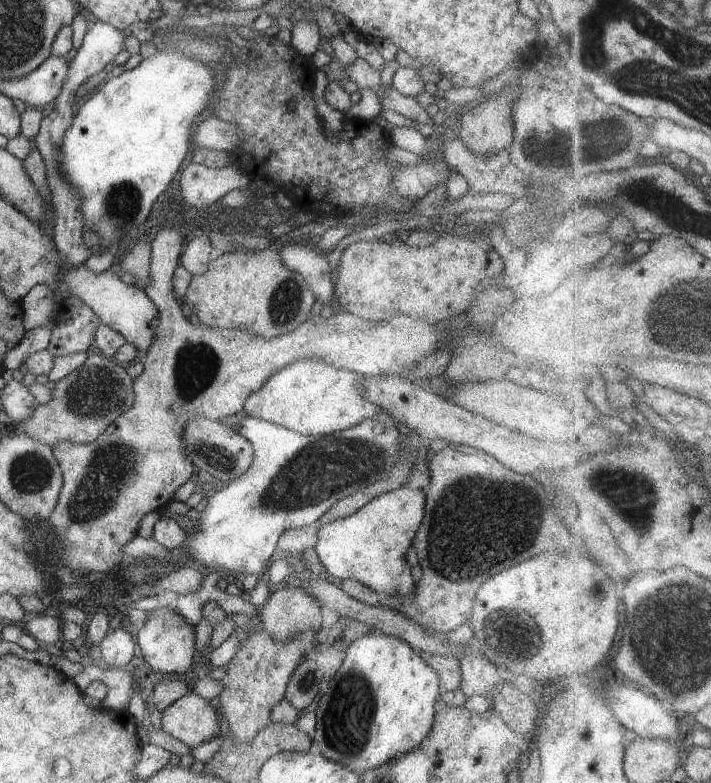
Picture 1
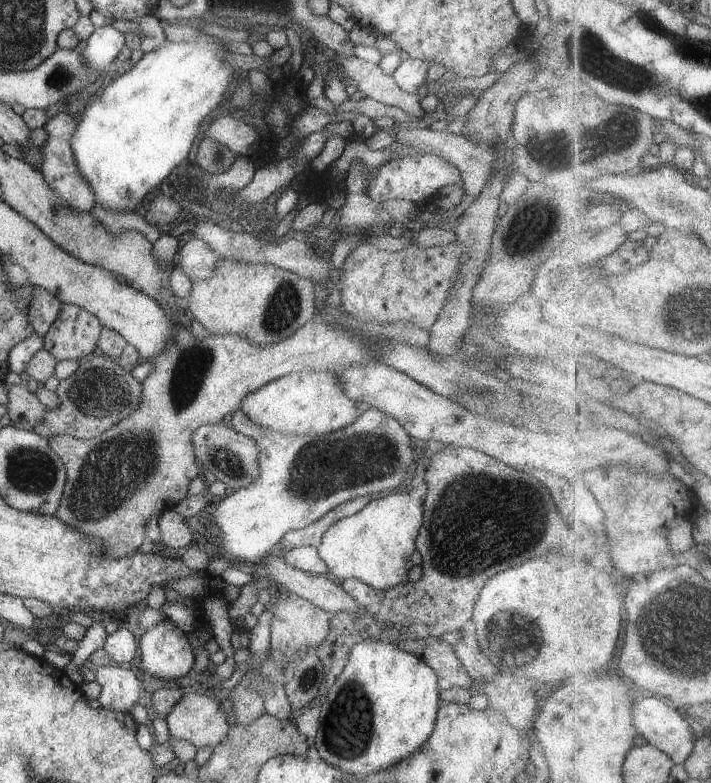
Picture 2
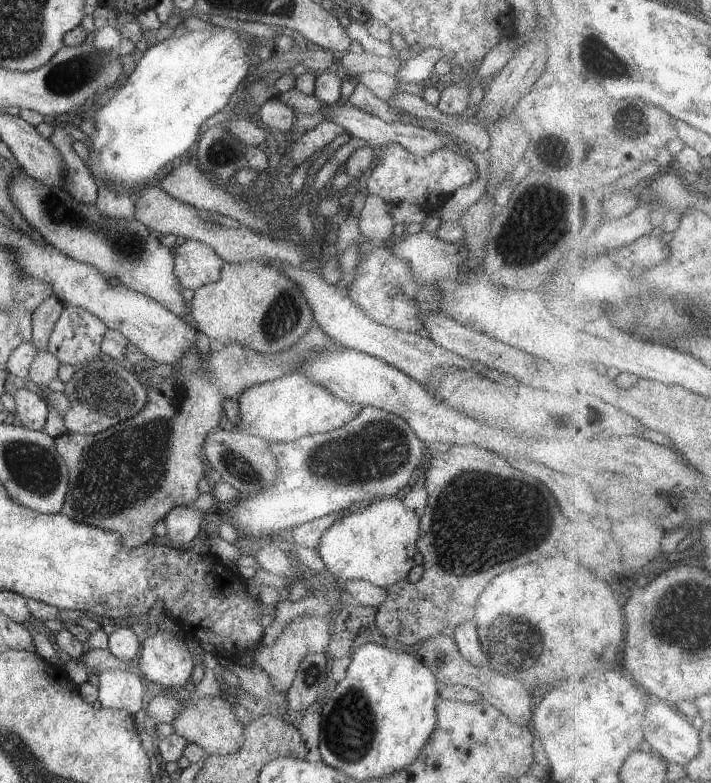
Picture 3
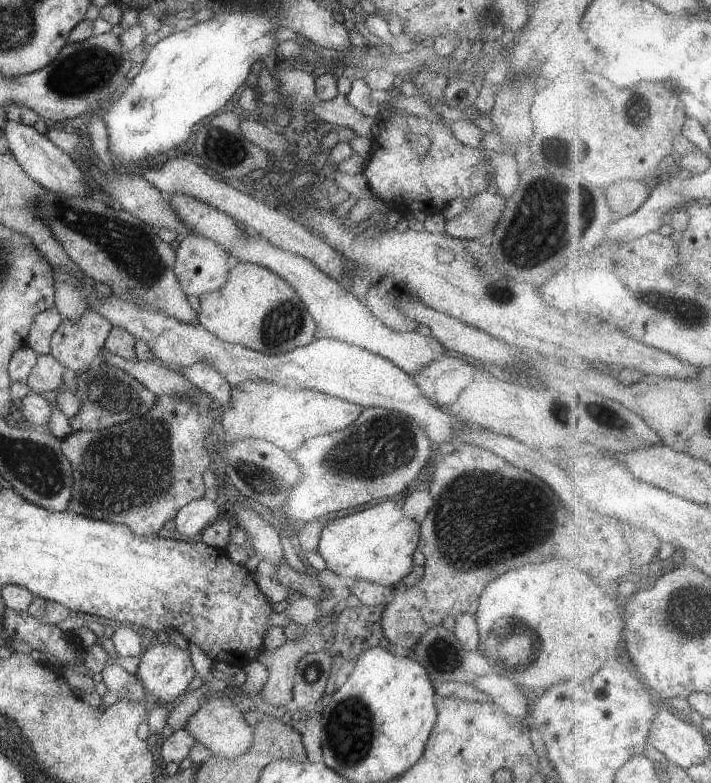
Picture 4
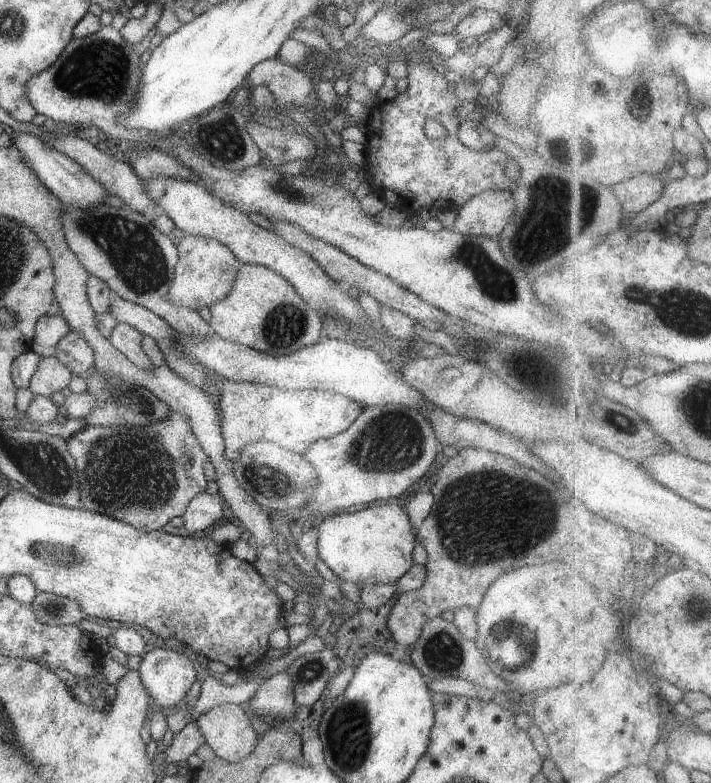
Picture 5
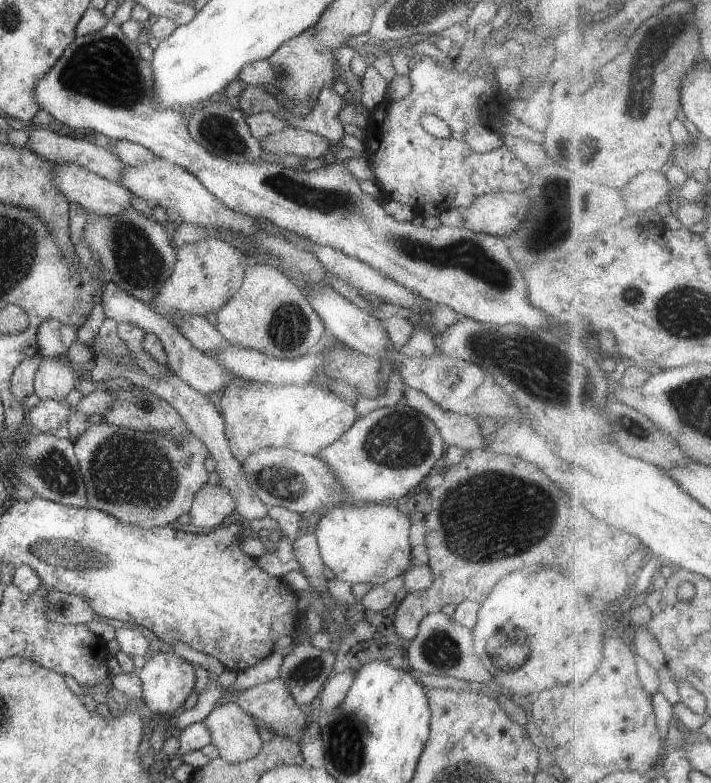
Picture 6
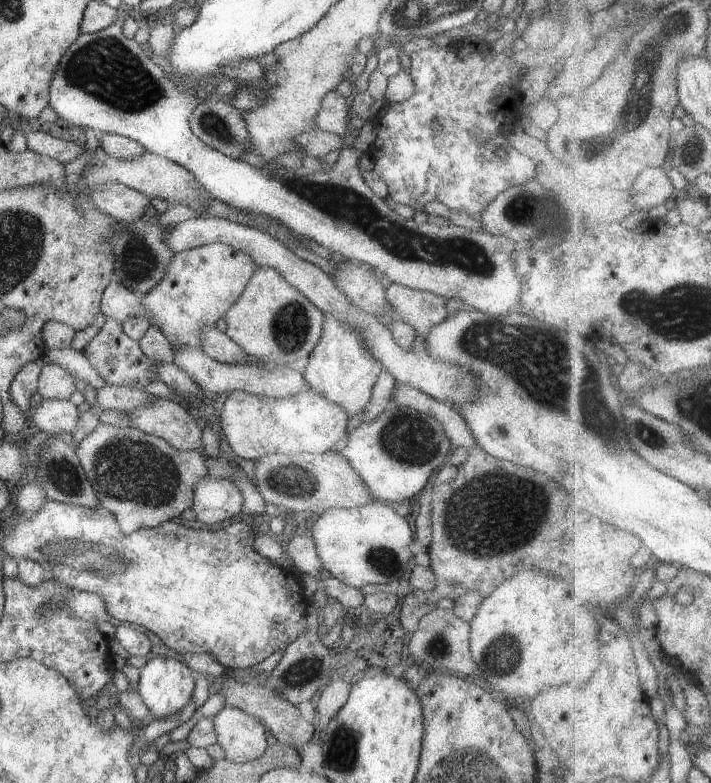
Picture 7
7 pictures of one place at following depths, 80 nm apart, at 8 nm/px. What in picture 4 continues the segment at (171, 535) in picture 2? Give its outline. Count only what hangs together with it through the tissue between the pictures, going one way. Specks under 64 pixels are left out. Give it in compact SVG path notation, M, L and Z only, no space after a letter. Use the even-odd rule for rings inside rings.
M201 496L189 501L174 514L175 530L181 536L192 537L215 521L220 514L223 514L223 511L212 500L207 500Z

